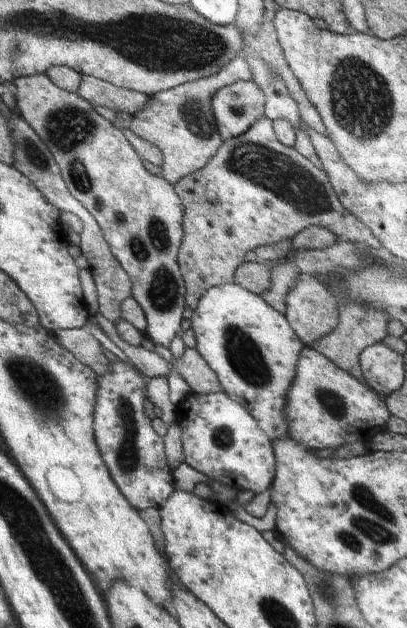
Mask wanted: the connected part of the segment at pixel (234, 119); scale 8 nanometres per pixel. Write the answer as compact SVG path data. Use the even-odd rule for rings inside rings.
M237 81L224 86L211 96L211 112L222 140L229 140L247 132L254 122L264 116L265 94L251 81Z

